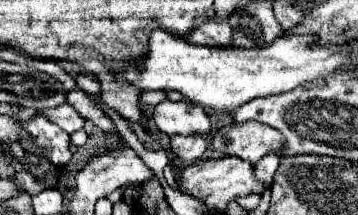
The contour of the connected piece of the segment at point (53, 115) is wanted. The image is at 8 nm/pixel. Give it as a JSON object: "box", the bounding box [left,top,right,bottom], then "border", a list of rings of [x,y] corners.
{"box":[45,103,85,133],"border":[[[65,103],[61,107],[55,107],[55,109],[45,109],[45,117],[49,121],[53,121],[55,125],[59,125],[67,133],[79,131],[83,127],[83,123],[85,123],[85,119],[79,117],[69,103]]]}

